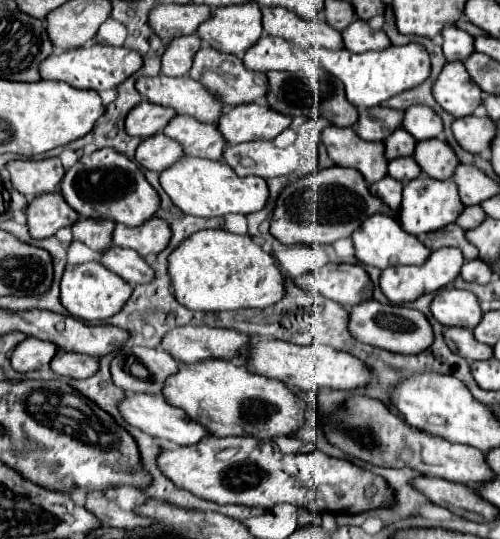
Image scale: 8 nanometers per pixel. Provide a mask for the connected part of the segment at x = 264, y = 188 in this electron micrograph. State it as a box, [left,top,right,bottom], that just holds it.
[160,155,268,217]

